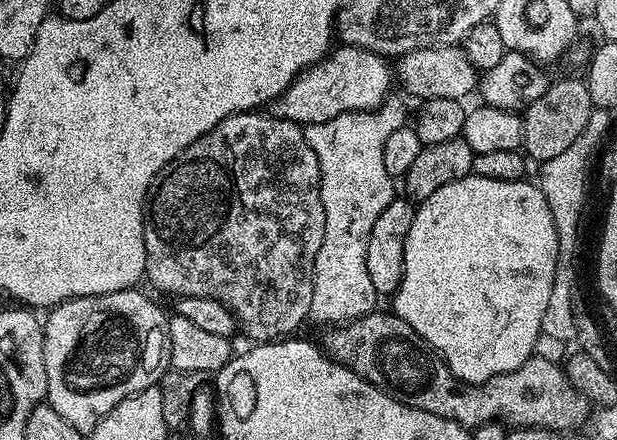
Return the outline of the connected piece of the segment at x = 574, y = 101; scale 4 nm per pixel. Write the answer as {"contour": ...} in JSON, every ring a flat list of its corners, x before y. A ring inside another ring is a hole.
{"contour":[[560,79,549,82,546,93,538,97,522,112,524,121,523,154,536,157,541,163,554,157,562,157,566,149,578,138,578,133,586,129,586,121,590,121,593,113,592,98,587,82,580,79]]}

